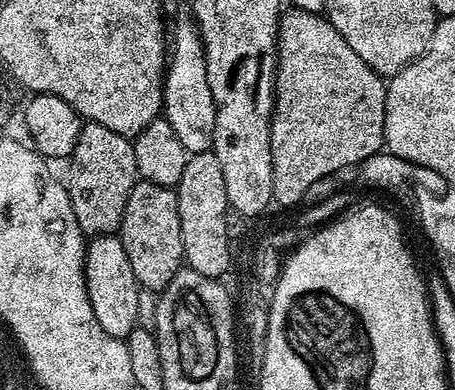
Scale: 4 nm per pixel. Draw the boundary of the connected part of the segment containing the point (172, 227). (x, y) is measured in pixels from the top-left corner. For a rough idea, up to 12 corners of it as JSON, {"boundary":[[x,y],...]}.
{"boundary":[[139,179],[120,229],[139,289],[184,267],[174,188]]}

